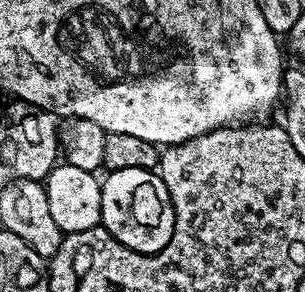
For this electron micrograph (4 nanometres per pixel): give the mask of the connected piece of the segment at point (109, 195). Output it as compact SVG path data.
M150 168L114 170L103 177L100 224L122 246L151 254L168 245L174 230L174 206L159 171Z

